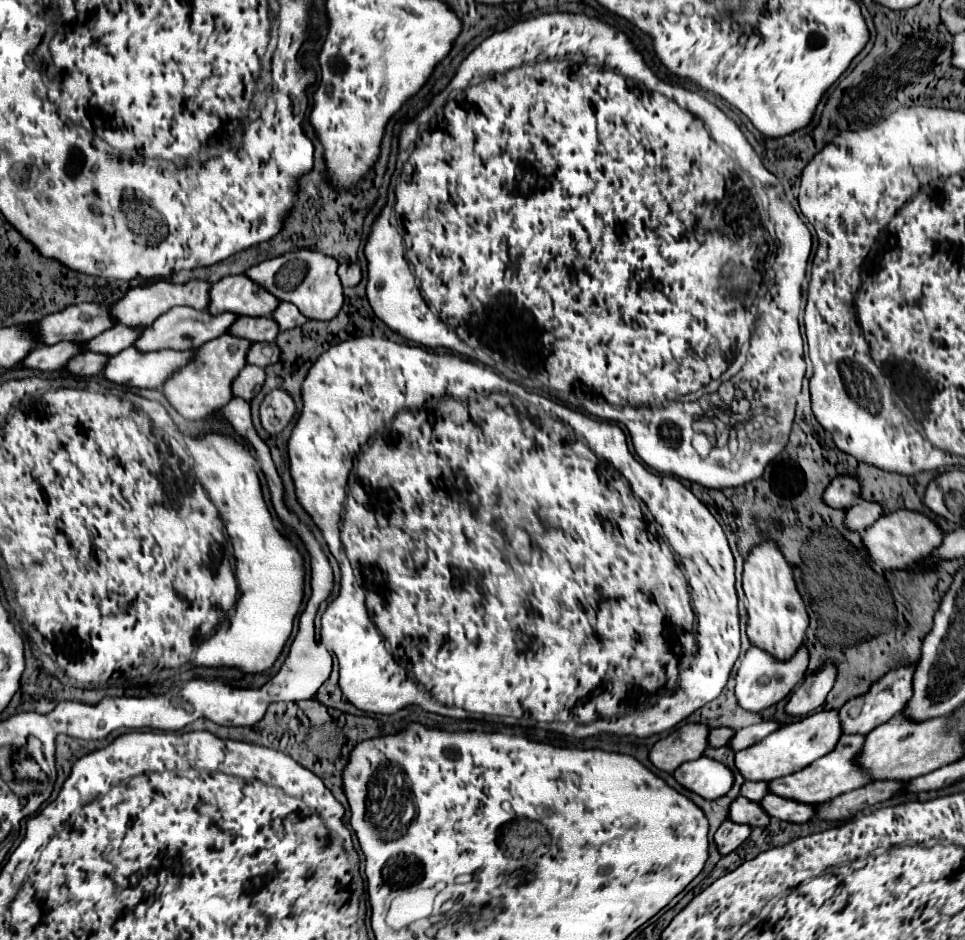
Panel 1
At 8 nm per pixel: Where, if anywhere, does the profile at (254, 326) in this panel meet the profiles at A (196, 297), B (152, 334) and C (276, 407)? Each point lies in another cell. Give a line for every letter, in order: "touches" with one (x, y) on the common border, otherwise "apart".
A: apart
B: touches (229, 324)
C: apart

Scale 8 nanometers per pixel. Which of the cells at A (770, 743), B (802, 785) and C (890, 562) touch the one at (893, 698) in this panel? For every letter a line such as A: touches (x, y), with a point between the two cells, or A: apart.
A: touches (839, 723)
B: touches (854, 734)
C: apart

